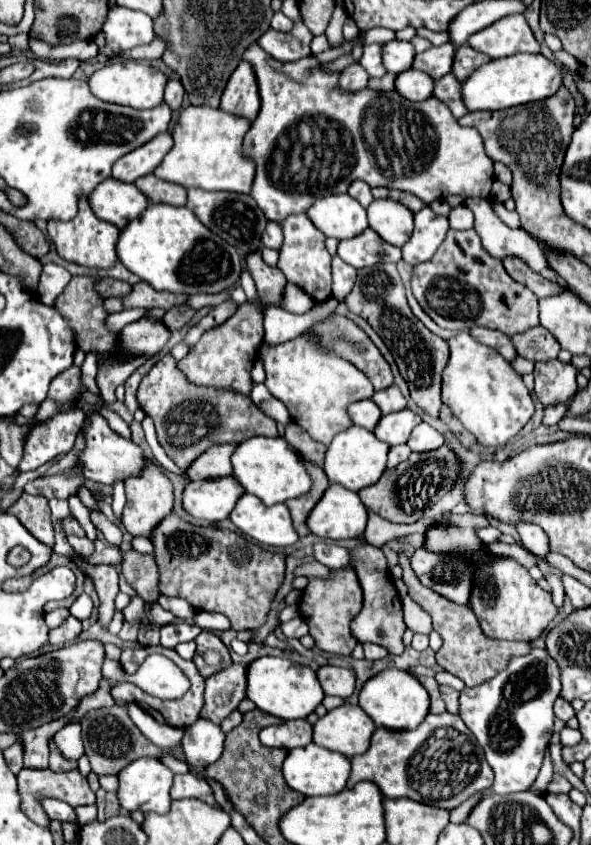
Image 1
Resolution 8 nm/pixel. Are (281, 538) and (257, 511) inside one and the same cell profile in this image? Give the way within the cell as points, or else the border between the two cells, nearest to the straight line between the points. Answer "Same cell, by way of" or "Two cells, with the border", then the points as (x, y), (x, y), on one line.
Same cell, by way of (273, 536)

